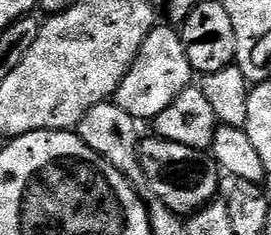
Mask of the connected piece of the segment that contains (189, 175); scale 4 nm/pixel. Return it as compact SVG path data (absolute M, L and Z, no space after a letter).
M156 135L144 138L139 147L139 163L149 184L149 193L159 198L170 211L178 215L196 213L218 196L223 174L212 156L200 149L183 147L183 143L164 141Z

